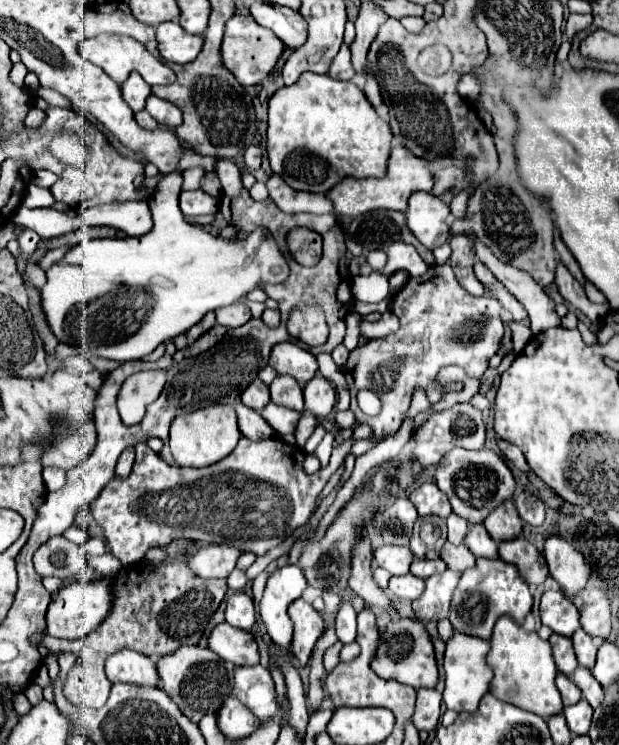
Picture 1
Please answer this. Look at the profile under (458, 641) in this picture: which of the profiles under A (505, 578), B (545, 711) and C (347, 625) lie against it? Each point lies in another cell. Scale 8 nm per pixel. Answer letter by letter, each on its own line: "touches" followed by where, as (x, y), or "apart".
A: touches (472, 635)
B: touches (490, 666)
C: apart

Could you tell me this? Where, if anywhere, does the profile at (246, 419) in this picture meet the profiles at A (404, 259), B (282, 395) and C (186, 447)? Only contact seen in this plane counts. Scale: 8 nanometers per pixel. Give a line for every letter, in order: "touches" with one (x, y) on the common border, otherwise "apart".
A: apart
B: apart
C: touches (236, 421)

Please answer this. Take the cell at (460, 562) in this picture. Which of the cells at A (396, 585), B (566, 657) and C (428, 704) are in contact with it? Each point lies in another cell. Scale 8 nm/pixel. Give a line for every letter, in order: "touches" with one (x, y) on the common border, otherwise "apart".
A: apart
B: apart
C: apart

